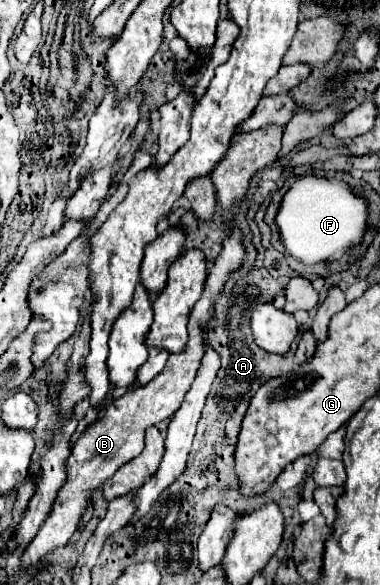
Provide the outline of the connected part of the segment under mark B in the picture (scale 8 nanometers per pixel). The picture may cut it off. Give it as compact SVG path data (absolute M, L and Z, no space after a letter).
M238 229L232 231L232 237L228 237L224 241L224 249L218 255L218 259L214 261L214 265L210 267L210 275L206 279L202 297L198 299L198 303L194 305L194 309L190 311L190 321L188 321L188 347L184 353L180 355L170 355L166 361L166 367L162 373L158 373L158 377L154 377L148 385L126 391L122 397L114 399L98 417L98 421L94 421L94 425L90 425L82 437L74 443L72 455L68 457L68 479L66 483L60 487L58 497L54 501L52 507L52 515L44 521L42 529L38 531L38 537L24 549L22 553L22 569L28 569L30 565L36 565L40 561L46 559L48 553L52 553L56 547L64 547L68 543L68 539L72 537L76 525L78 525L78 517L82 517L82 509L86 509L86 503L92 495L92 491L96 487L100 487L106 479L110 479L120 465L132 461L138 453L142 453L142 445L144 445L144 431L146 427L164 421L168 417L172 417L178 411L178 405L182 403L182 397L186 395L186 389L190 389L192 381L194 381L197 371L200 367L200 359L204 353L204 335L202 331L206 329L206 323L210 319L214 301L228 275L240 267L242 259L244 259L244 247L242 247L242 233Z

